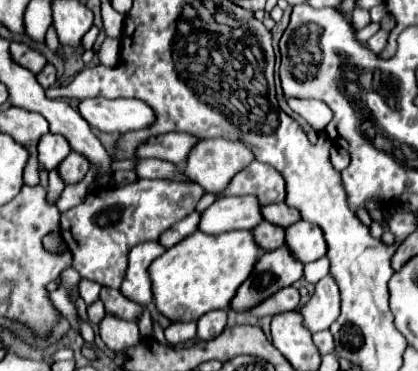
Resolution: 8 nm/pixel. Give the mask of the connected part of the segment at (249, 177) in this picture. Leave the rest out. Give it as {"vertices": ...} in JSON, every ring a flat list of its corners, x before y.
{"vertices":[[252,161,240,173,236,173,224,191,218,197,226,195,254,195,260,205,280,203,284,201,284,179,272,165,264,165,260,161]]}

